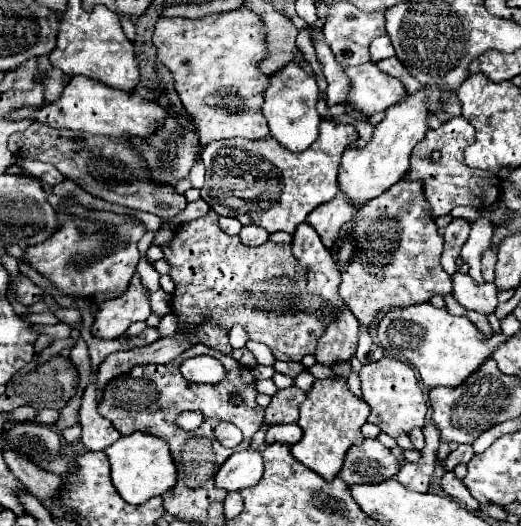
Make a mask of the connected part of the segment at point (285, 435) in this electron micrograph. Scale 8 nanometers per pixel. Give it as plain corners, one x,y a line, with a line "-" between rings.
278,424
278,426
272,426
276,428
276,436
268,436
268,440
274,440
274,442
286,442
286,444
296,444
300,438
302,438
302,430
298,424

